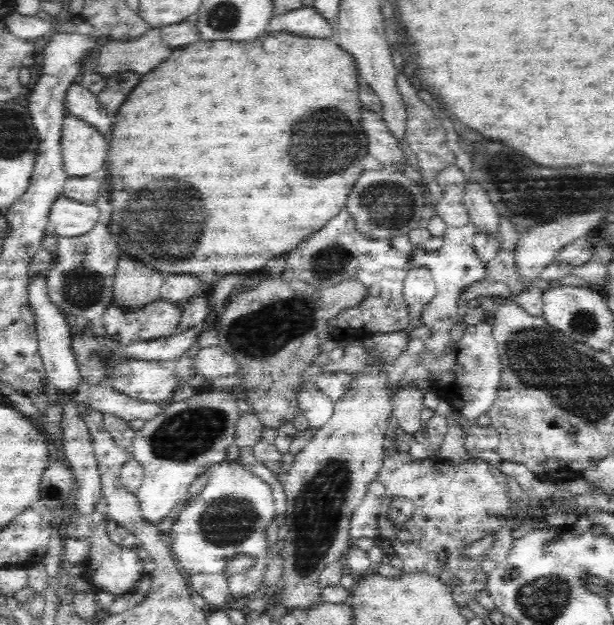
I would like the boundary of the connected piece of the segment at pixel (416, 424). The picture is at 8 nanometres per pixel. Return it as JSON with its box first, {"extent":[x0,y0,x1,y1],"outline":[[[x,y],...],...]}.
{"extent":[391,382,425,433],"outline":[[[411,382],[396,388],[391,399],[393,406],[392,415],[397,419],[397,425],[405,433],[417,433],[424,429],[425,424],[421,421],[421,411],[424,409],[424,395]]]}

